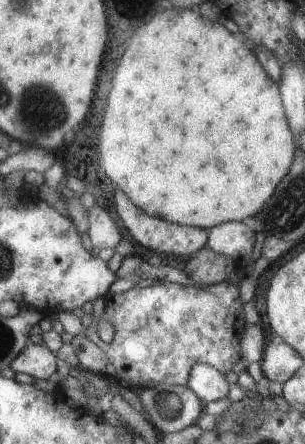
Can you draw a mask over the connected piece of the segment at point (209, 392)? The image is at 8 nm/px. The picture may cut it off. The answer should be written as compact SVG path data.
M196 363L190 371L188 385L204 405L211 401L224 401L229 393L228 379L208 363Z

